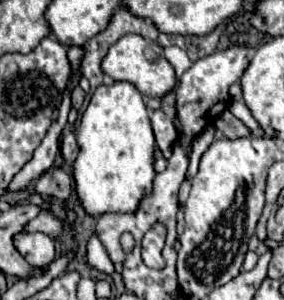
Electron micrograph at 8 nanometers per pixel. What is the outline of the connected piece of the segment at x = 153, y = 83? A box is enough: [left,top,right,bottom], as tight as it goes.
[101,35,177,99]

